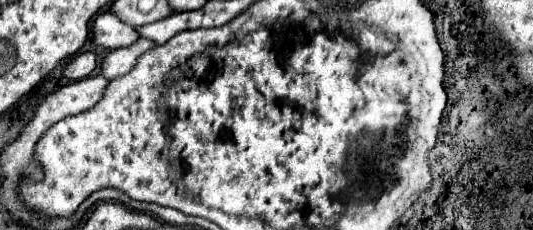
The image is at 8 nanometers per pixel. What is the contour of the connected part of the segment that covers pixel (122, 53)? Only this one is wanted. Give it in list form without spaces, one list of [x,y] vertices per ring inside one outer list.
[[[141,38],[139,44],[133,44],[131,48],[117,48],[113,50],[105,60],[103,60],[103,66],[101,66],[101,74],[107,78],[107,80],[113,80],[117,76],[125,76],[127,72],[131,72],[131,68],[135,68],[139,56],[143,56],[145,52],[149,52],[151,48],[155,48],[157,44],[153,40],[147,40],[147,38]]]

